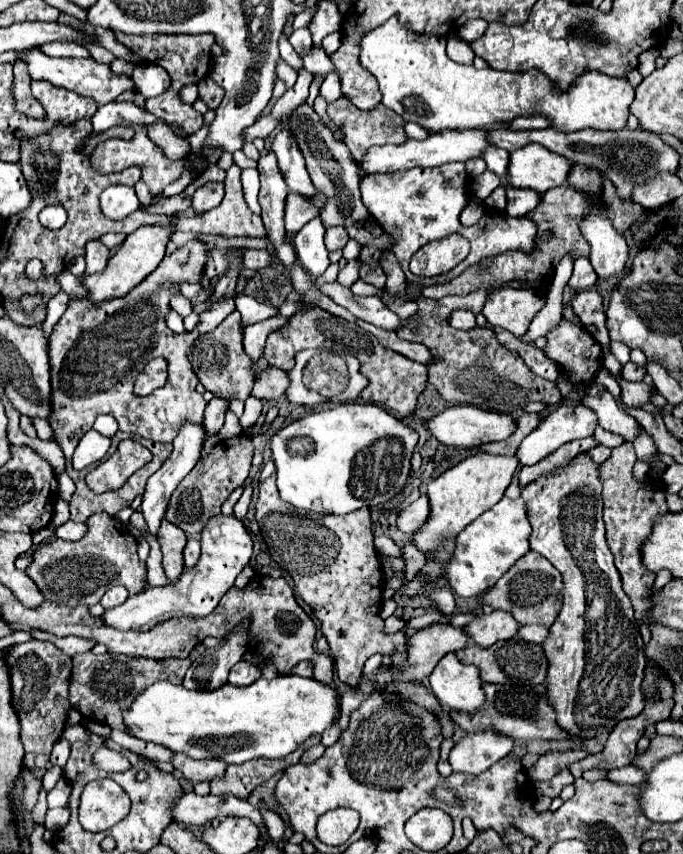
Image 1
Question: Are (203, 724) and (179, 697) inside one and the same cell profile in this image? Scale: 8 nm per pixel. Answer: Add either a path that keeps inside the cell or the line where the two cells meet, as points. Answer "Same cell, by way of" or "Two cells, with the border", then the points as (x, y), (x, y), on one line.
Same cell, by way of (195, 708)

